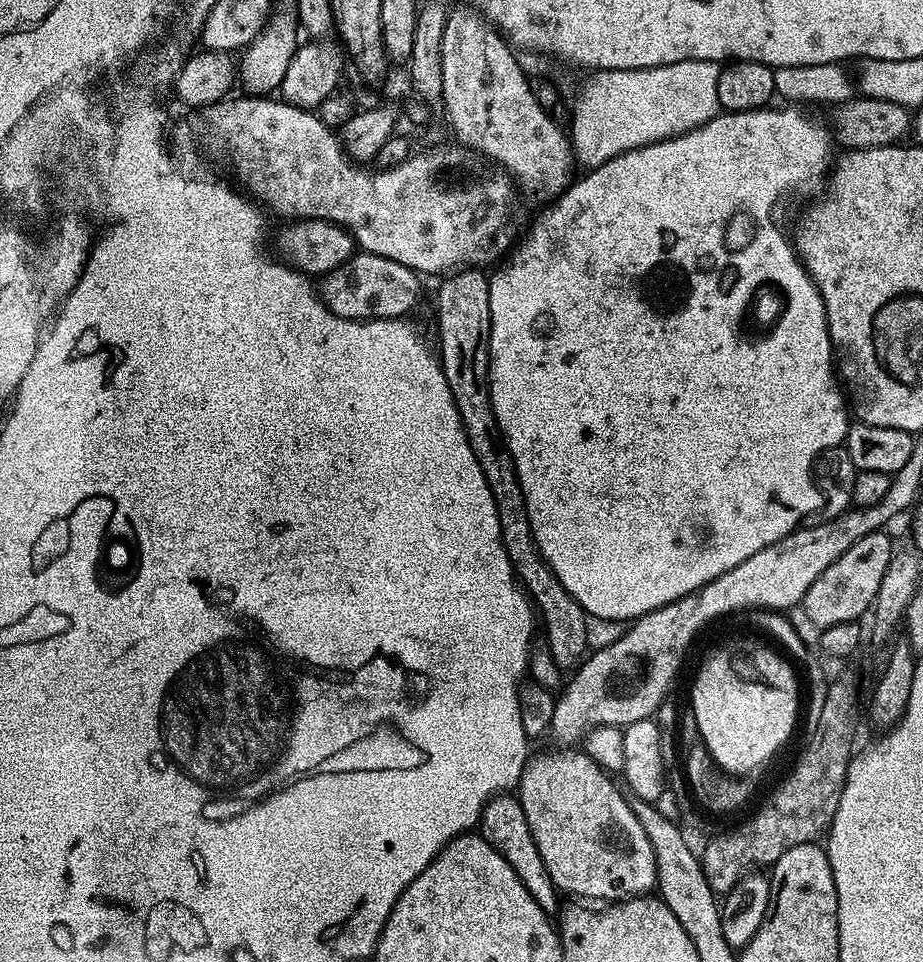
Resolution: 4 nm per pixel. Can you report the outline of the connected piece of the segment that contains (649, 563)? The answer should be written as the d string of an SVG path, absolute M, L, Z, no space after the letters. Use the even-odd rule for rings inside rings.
M776 106L759 108L753 112L724 112L716 115L710 122L702 127L690 130L681 136L671 136L668 140L659 140L656 144L647 144L641 148L635 148L616 156L613 160L607 160L602 166L593 168L583 173L584 177L573 179L572 183L551 201L552 204L532 224L532 229L524 236L520 245L511 249L510 255L499 265L496 273L491 273L488 289L490 290L490 350L488 351L489 366L489 396L493 406L494 418L500 427L504 445L513 458L513 464L517 470L518 482L521 484L522 494L525 495L526 510L529 512L530 526L533 530L533 540L542 558L558 574L558 582L574 594L574 598L589 617L600 620L624 620L631 622L639 620L647 612L658 610L670 602L680 600L683 596L689 596L691 592L697 592L702 586L706 586L714 578L726 574L726 570L734 570L750 554L758 554L758 550L766 550L774 542L786 538L790 533L796 531L822 506L824 494L820 491L814 479L814 465L820 453L827 448L841 447L847 441L850 427L850 408L846 403L845 393L838 383L837 373L834 371L834 349L830 330L826 322L826 306L818 286L810 278L810 274L804 268L804 263L797 256L791 239L784 237L782 229L776 225L772 217L772 211L776 203L783 196L812 196L820 187L825 187L830 176L830 169L834 164L832 156L832 144L834 136L824 124L811 120L804 112L799 112L796 106L784 106L786 108L779 112ZM764 280L776 280L776 284L784 284L784 292L788 292L788 312L784 312L784 320L780 320L780 328L772 332L772 336L764 336L764 340L756 340L756 344L748 344L744 336L736 336L736 324L740 324L740 308L744 308L744 300L748 300L748 292L756 288L756 284L764 284Z

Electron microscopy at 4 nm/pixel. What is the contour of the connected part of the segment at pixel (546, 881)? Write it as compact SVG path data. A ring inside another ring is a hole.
M501 794L492 797L496 804L486 802L485 808L488 812L482 810L480 823L478 825L479 835L484 837L484 841L502 858L506 858L506 863L510 865L510 870L518 874L518 882L530 890L530 898L542 906L542 910L550 918L555 917L561 911L560 899L561 893L554 886L550 878L550 870L546 870L546 862L542 862L542 854L538 854L538 846L534 842L534 834L530 834L530 826L526 822L526 814L522 810L519 799L512 794Z

